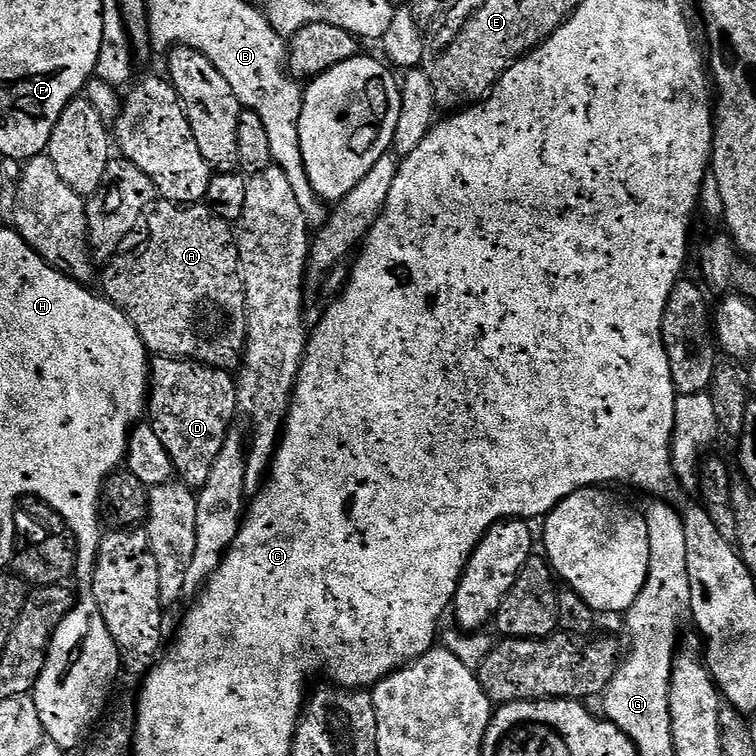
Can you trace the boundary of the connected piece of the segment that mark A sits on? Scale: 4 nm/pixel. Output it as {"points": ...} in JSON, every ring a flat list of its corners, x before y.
{"points":[[160,202,147,213,146,224,147,220,148,241,137,252,128,252,125,256,117,254,103,265,103,295,128,315,128,321,138,330,138,334,149,353,156,356,175,356,177,360,194,360,197,364,208,364,211,368,239,369,244,358,244,347,248,341,248,303,244,297,244,275,240,273,240,250,234,235,233,225,229,221,218,218,212,213,211,208,203,203,185,206,171,202]]}

